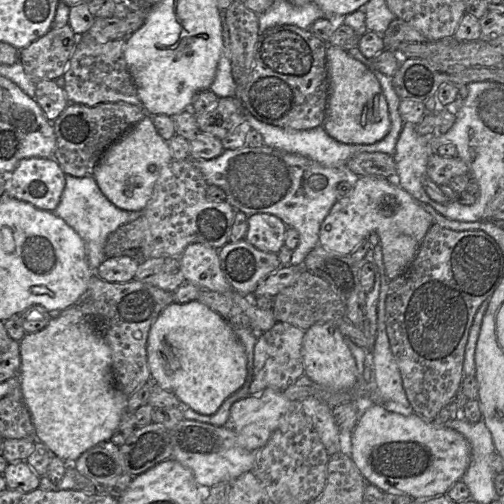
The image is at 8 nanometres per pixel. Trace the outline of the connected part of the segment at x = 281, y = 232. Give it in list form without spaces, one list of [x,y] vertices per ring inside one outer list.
[[[253,214],[248,217],[245,240],[260,251],[278,253],[284,246],[287,226],[274,215]]]

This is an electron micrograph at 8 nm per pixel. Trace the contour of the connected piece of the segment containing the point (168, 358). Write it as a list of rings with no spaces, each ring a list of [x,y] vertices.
[[[197,300],[187,303],[173,302],[161,311],[150,327],[146,354],[151,380],[162,389],[175,394],[184,408],[203,415],[214,414],[246,382],[247,356],[234,327]]]

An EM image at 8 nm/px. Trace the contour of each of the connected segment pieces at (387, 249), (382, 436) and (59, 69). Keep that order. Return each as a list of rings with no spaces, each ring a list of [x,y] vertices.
[[[359,176],[351,191],[336,200],[323,220],[319,245],[339,255],[349,256],[361,242],[367,241],[371,233],[376,233],[382,247],[386,274],[393,280],[411,265],[434,223],[432,216],[418,203],[419,200],[407,193],[399,183],[378,176]]]
[[[381,405],[362,409],[351,431],[350,457],[365,478],[384,493],[428,499],[446,495],[470,463],[470,445],[459,432],[413,413],[402,415]]]
[[[69,25],[51,28],[19,51],[19,61],[34,81],[55,80],[63,76],[78,38]]]

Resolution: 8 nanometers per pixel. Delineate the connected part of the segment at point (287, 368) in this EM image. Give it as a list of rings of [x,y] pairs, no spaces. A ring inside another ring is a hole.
[[[277,322],[270,330],[258,334],[254,348],[253,377],[249,395],[259,395],[267,388],[283,391],[304,375],[302,343],[305,331],[286,322]]]

